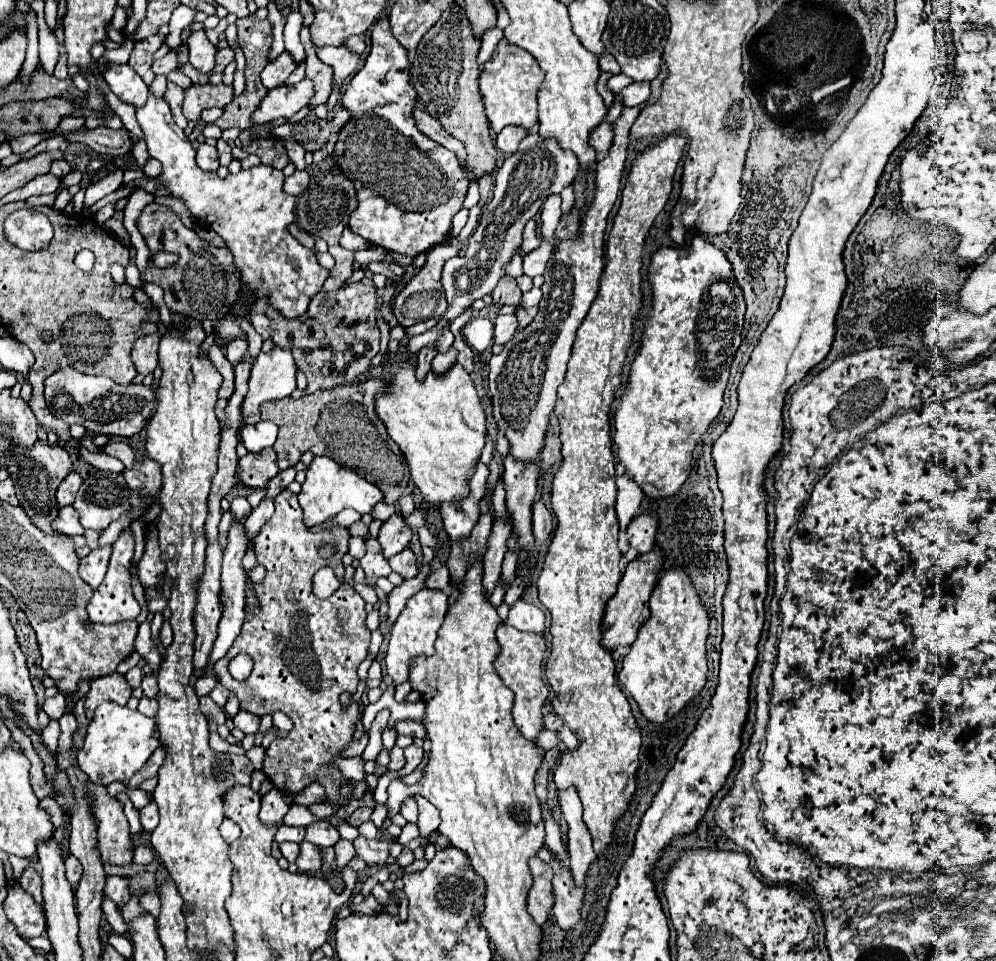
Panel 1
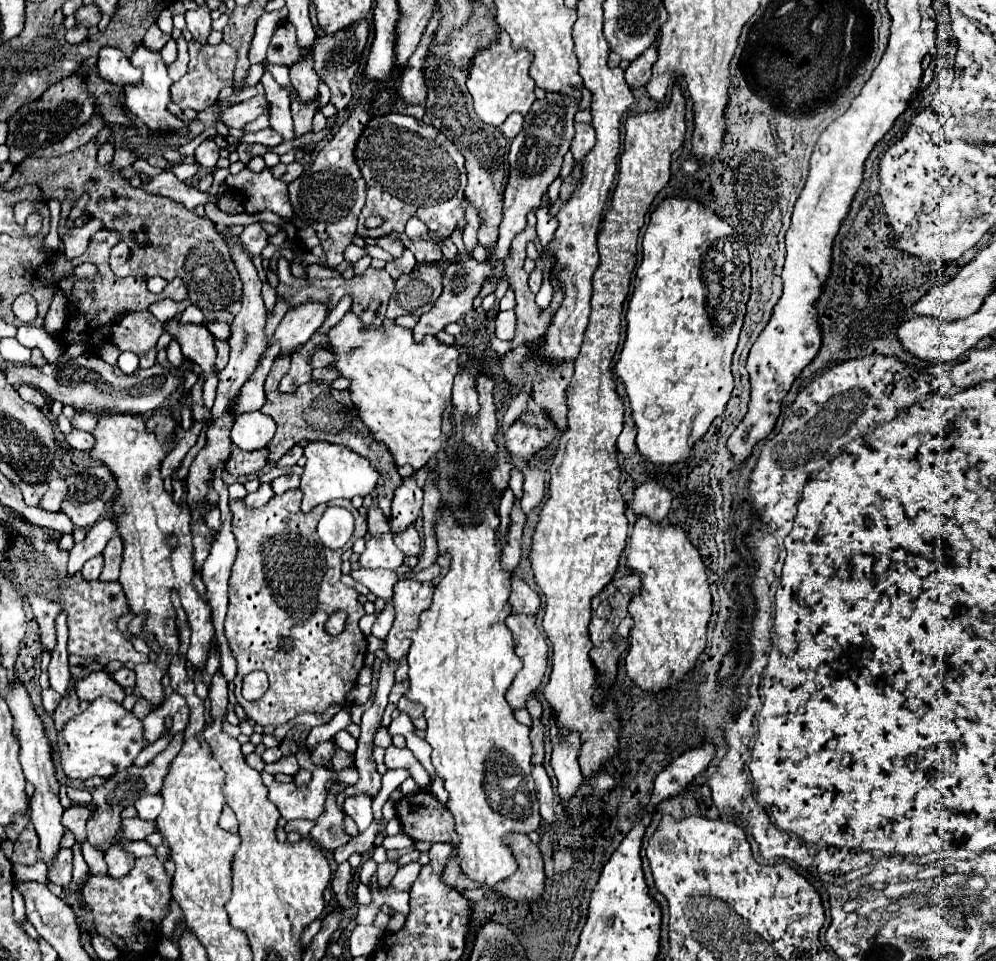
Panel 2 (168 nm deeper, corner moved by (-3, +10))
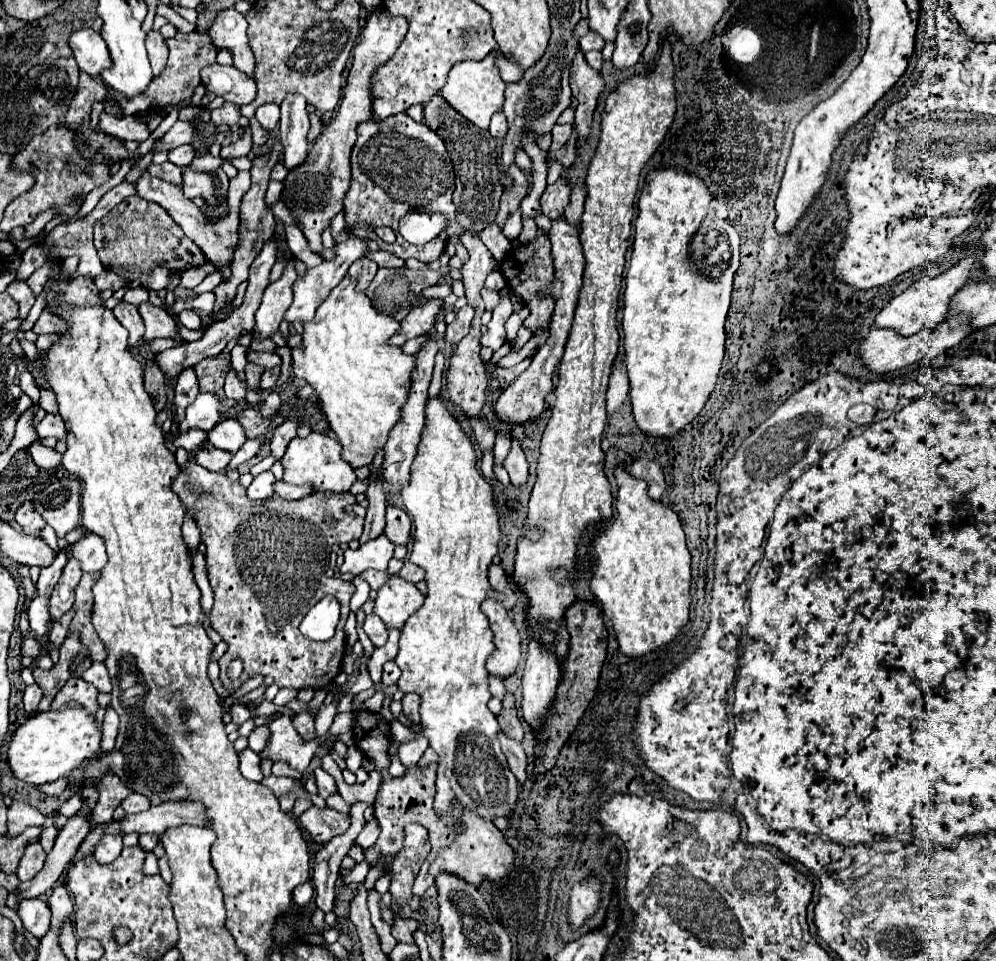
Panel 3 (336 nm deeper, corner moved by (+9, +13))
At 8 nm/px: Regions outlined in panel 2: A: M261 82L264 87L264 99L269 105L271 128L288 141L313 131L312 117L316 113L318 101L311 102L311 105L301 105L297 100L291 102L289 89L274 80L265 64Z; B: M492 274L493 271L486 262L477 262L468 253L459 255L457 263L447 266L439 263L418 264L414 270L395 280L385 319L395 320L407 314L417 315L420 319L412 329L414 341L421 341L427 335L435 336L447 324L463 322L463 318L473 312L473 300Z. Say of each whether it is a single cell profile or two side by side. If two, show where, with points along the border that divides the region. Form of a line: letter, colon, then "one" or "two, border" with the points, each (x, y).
A: two, border (291, 102), (290, 114), (294, 139)
B: two, border (445, 266), (442, 277), (442, 291), (430, 309), (418, 316)

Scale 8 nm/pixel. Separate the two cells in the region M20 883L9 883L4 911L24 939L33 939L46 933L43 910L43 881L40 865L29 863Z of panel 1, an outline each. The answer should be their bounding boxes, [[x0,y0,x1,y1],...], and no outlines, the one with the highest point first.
[[20,863,43,907],[4,883,46,939]]

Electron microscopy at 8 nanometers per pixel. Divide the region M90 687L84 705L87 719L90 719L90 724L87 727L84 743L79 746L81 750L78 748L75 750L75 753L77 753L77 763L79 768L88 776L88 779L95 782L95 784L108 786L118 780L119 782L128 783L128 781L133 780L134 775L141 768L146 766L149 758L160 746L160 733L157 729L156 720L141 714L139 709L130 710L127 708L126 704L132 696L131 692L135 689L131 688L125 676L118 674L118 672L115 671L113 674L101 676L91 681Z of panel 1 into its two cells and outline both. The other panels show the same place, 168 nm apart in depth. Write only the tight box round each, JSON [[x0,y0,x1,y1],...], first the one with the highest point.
[[84,671,135,719],[75,701,160,786]]

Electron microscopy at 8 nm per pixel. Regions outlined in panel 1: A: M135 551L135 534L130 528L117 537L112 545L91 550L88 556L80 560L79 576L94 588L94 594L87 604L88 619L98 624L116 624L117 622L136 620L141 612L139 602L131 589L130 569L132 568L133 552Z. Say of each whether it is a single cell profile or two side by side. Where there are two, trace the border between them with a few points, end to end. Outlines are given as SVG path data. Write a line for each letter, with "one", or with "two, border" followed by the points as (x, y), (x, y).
A: two, border (112, 545), (105, 575), (101, 583), (94, 589)

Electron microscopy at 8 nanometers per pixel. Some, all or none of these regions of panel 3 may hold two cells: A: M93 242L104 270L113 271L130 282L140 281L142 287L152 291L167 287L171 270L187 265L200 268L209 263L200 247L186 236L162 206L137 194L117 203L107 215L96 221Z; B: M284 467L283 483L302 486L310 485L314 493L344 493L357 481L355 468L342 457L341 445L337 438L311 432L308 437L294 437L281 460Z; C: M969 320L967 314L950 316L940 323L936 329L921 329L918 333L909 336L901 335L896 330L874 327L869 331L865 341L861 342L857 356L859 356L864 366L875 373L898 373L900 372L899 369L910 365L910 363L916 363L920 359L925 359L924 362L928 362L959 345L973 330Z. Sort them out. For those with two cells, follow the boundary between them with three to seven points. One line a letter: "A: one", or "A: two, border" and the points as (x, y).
A: one
B: one
C: one

